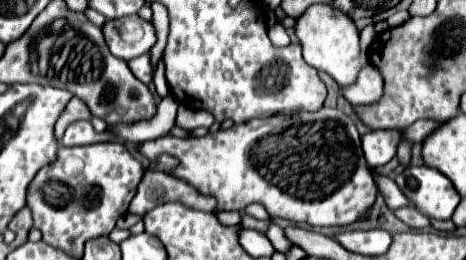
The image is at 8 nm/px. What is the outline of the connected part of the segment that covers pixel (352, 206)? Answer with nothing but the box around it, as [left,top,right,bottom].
[139,108,379,226]

